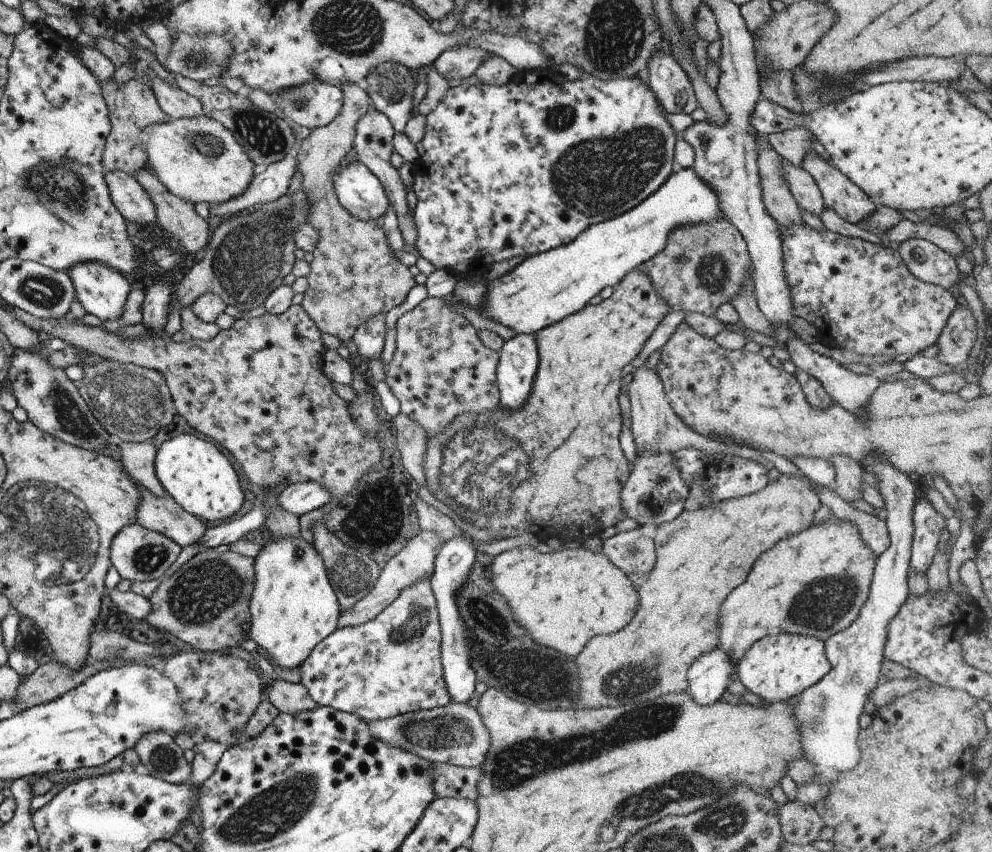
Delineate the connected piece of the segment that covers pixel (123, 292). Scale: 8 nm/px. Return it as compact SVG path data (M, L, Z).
M88 261L68 268L67 274L76 290L76 299L82 304L87 314L92 314L103 321L119 321L125 310L125 303L131 292L131 284L126 276L111 270L98 261Z

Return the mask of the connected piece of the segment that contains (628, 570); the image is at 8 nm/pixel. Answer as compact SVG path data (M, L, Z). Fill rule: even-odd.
M640 528L617 533L600 543L601 551L626 575L648 575L656 565L655 543Z

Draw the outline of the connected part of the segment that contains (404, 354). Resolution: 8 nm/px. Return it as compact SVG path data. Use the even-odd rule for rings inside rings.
M428 297L414 310L398 318L396 351L390 364L386 366L386 384L400 402L400 411L415 421L428 439L440 435L449 423L458 416L470 412L480 415L492 413L499 408L499 387L496 370L499 352L488 349L479 338L479 332L460 312L456 312L446 298Z

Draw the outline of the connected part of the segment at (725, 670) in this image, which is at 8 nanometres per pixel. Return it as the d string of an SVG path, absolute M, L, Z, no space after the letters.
M717 646L701 655L687 673L687 694L698 705L712 705L719 701L731 683L730 675L736 665L729 662L728 656Z

